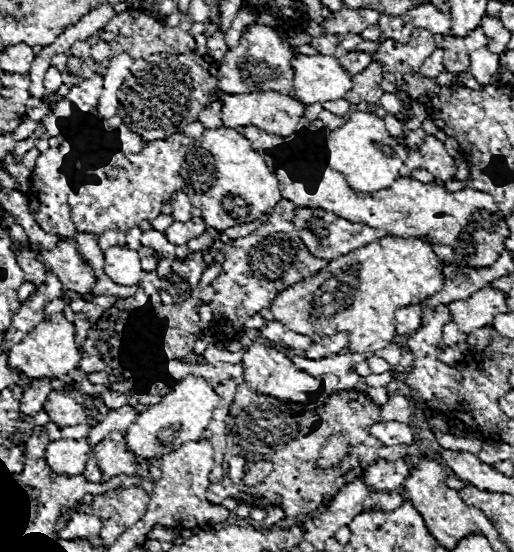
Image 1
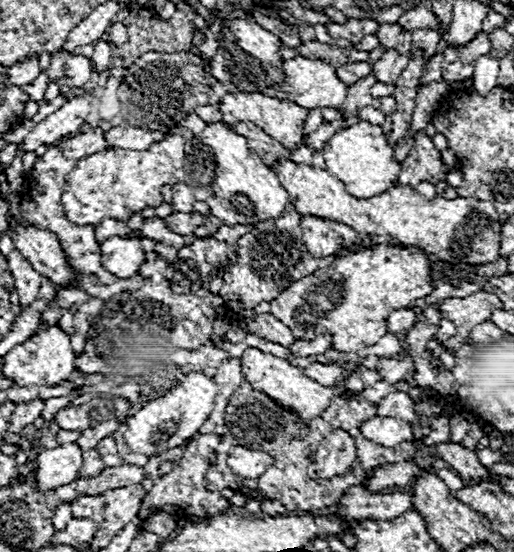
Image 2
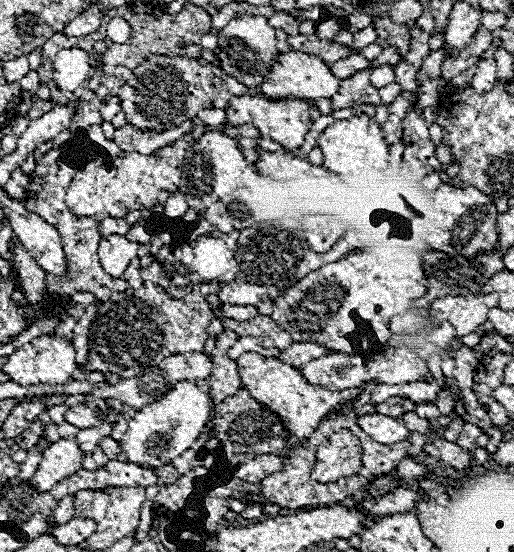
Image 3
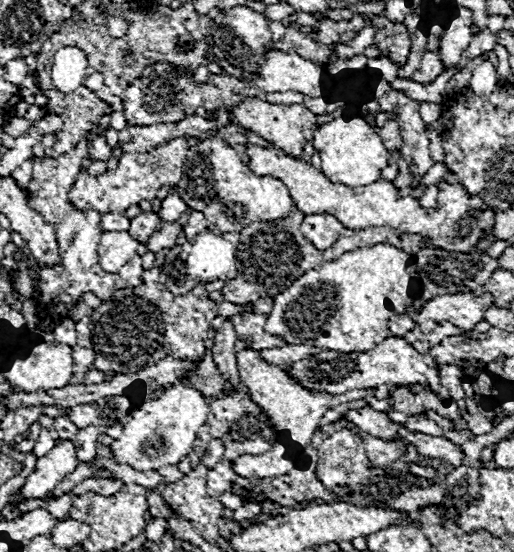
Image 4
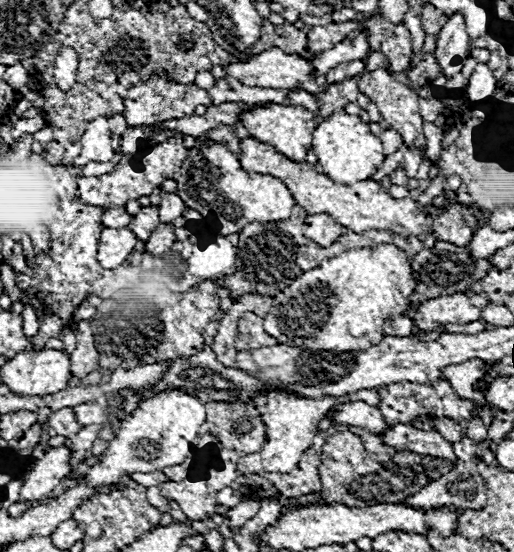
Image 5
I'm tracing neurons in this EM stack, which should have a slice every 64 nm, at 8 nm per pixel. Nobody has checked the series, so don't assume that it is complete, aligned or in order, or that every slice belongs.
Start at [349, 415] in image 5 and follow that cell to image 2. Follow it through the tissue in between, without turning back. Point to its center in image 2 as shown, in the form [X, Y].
[389, 432]

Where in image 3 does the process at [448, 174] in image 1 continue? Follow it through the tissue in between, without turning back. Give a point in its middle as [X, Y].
[421, 157]

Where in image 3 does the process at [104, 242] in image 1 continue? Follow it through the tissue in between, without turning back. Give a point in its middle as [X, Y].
[109, 227]

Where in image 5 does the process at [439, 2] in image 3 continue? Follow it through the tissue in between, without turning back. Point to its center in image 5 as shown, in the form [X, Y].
[433, 20]

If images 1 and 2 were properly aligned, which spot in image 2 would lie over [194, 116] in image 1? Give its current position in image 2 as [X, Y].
[190, 111]

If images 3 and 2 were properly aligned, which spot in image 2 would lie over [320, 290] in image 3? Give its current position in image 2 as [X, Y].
[316, 290]

